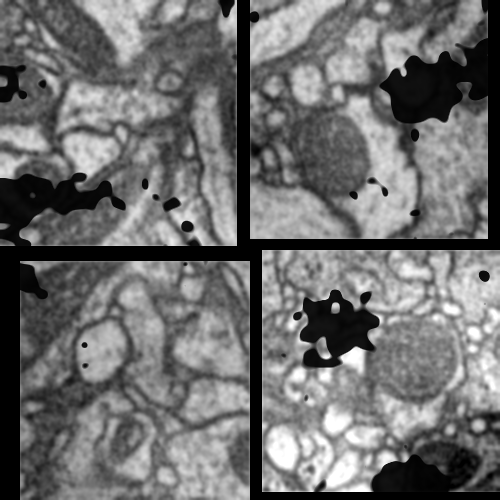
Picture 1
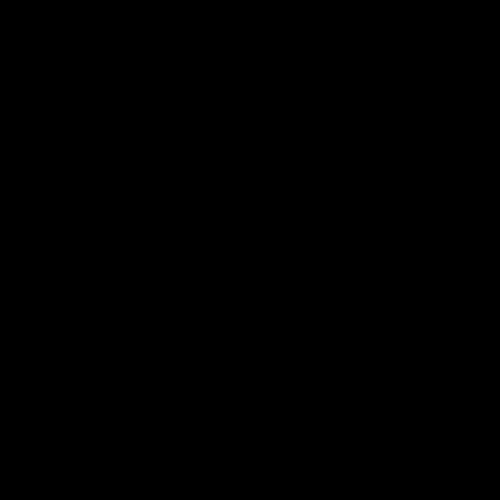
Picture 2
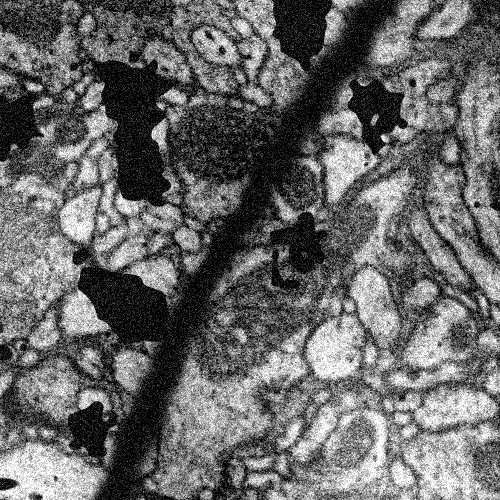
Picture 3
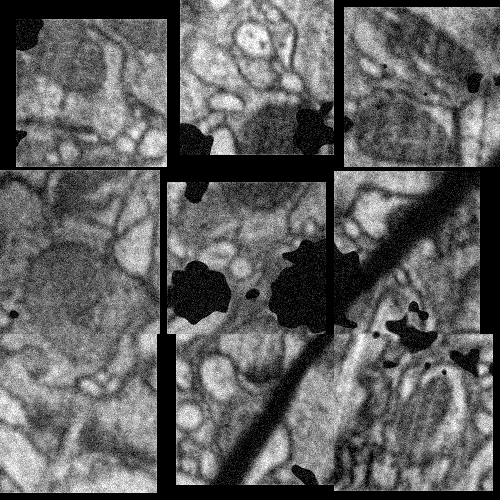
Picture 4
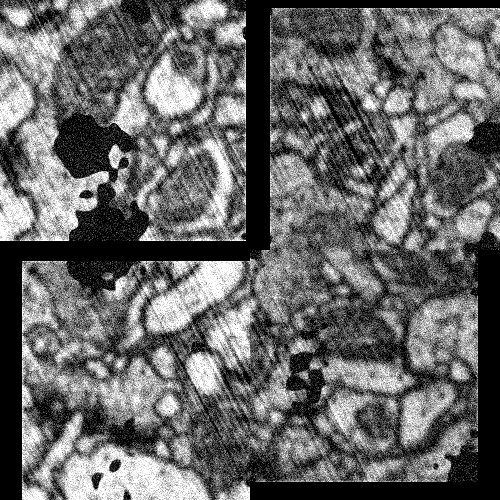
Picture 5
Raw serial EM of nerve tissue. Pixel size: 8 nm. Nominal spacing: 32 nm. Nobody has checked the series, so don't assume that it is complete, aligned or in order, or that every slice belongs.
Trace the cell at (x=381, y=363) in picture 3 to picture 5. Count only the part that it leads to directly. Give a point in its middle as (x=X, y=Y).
(x=200, y=13)

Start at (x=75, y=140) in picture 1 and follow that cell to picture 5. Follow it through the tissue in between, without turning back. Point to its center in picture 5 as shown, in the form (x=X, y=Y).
(x=420, y=409)

